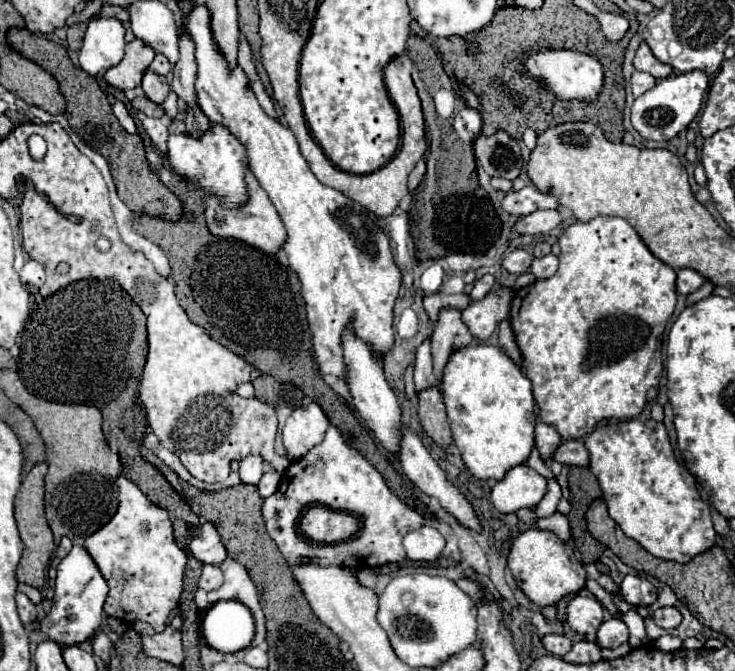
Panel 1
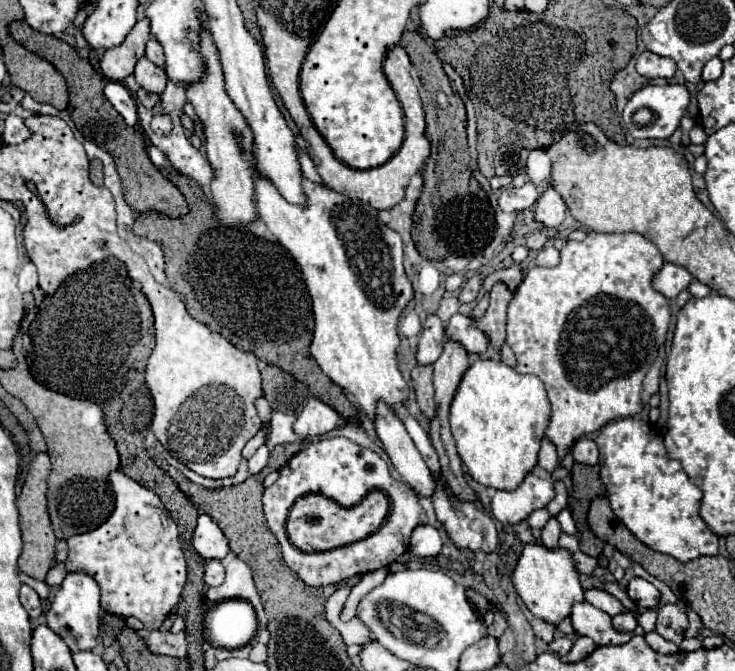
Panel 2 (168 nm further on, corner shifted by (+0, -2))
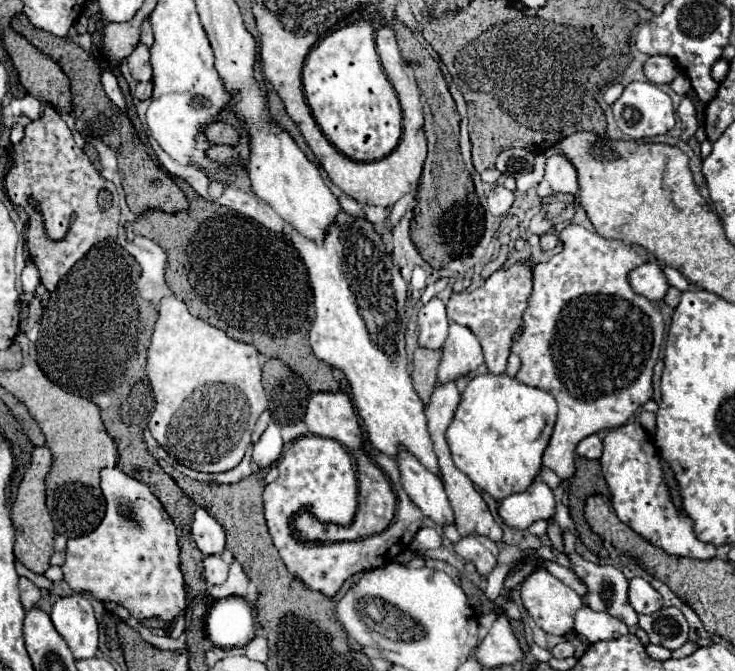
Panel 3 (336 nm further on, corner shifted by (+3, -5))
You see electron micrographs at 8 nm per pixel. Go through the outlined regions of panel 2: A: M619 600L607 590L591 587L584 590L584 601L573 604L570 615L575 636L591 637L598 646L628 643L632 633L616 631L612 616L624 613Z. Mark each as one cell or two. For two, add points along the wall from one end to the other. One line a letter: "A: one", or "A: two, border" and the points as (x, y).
A: two, border (584, 601), (590, 602), (611, 616)

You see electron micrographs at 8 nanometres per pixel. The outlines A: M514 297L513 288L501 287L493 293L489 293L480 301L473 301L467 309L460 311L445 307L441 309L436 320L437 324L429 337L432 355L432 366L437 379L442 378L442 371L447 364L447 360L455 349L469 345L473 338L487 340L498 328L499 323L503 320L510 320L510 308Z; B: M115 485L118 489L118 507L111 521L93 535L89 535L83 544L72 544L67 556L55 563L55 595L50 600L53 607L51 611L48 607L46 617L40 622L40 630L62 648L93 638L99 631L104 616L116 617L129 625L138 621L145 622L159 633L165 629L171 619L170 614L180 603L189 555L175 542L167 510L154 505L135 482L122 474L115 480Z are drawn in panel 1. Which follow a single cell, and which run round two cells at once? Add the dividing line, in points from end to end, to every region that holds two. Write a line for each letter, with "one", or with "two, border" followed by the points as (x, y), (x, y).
A: two, border (462, 311), (462, 321), (474, 336)
B: two, border (82, 544), (108, 587), (108, 593), (102, 607), (105, 615)

